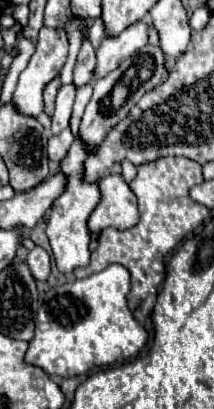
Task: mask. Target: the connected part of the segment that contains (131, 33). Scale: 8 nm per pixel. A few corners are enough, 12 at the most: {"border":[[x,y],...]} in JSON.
{"border":[[134,22],[96,50],[94,78],[146,46],[148,24]]}

